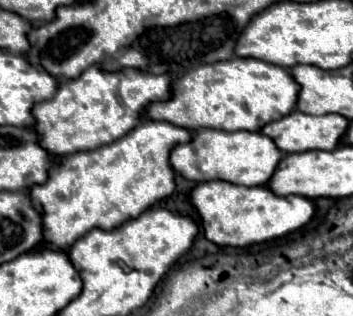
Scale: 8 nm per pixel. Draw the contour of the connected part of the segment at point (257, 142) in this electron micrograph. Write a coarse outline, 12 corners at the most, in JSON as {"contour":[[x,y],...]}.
{"contour":[[199,128],[171,150],[193,182],[263,186],[283,156],[259,132]]}

